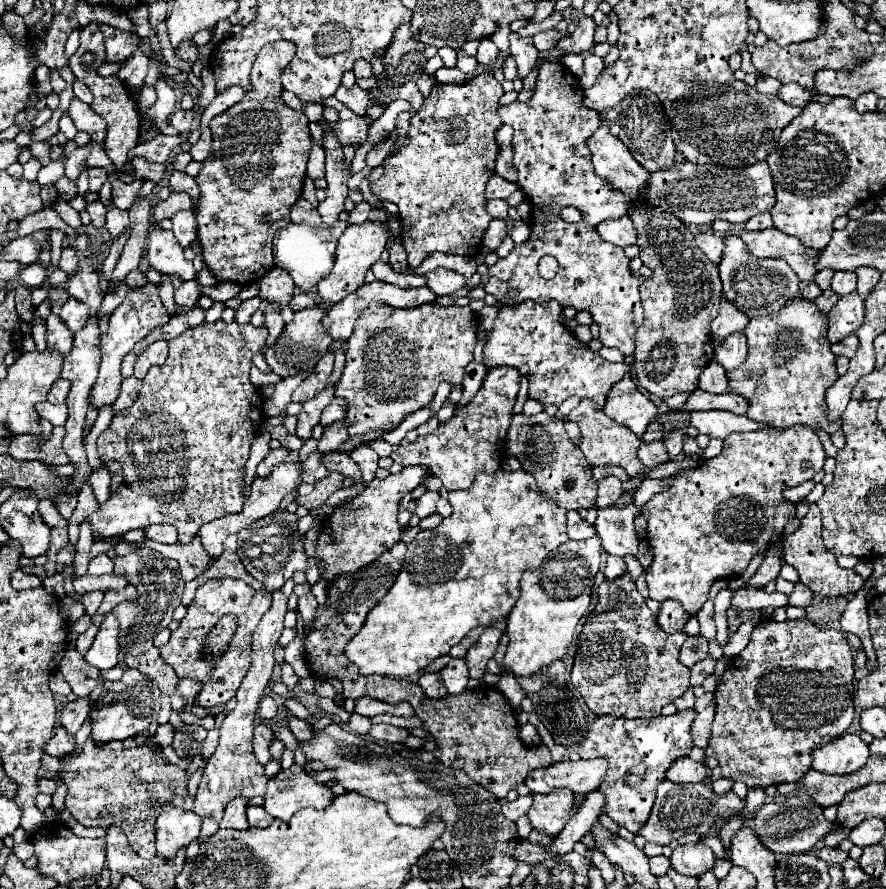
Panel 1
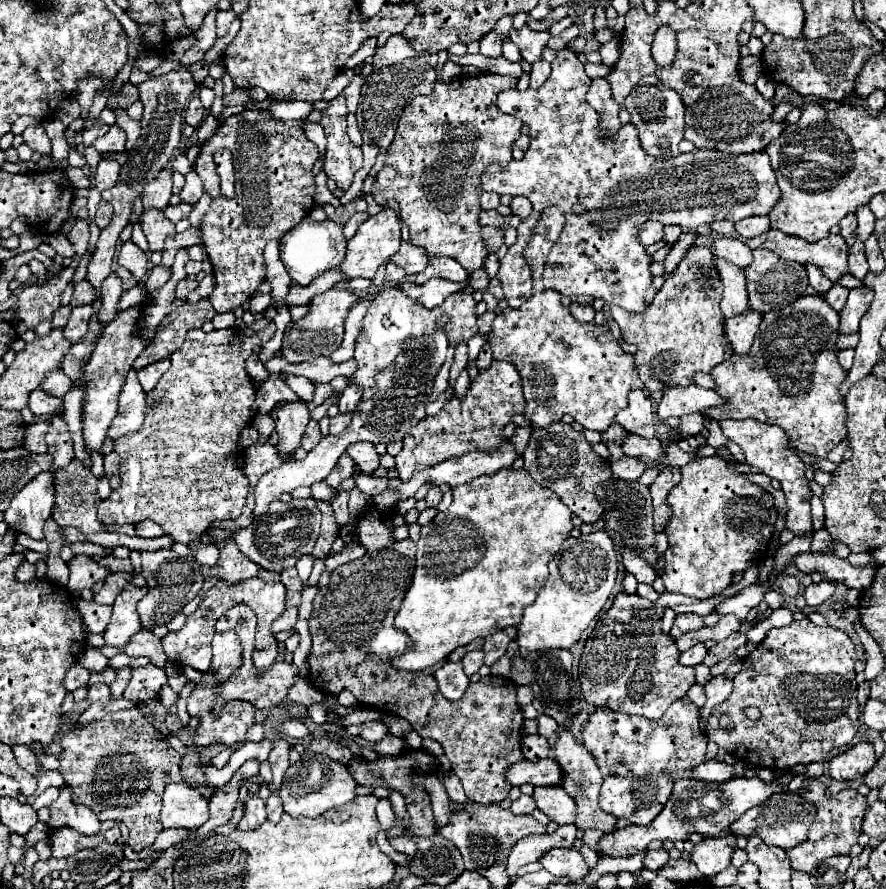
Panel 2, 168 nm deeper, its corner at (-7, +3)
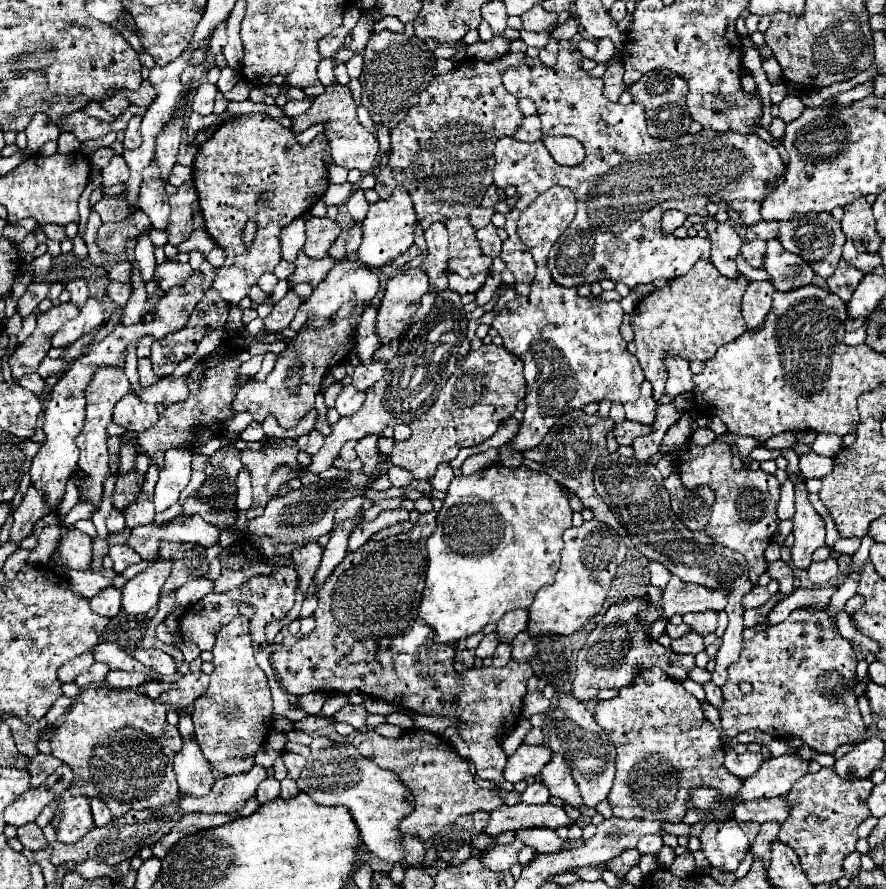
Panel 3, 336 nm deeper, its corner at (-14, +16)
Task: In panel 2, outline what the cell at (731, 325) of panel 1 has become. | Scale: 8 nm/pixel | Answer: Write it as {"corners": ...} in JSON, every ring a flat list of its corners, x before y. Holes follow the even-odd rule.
{"corners":[[716,259,718,273,722,277,724,293,722,293,722,315,724,319,738,317,740,313,748,311,748,293,746,293,746,279,740,267]]}

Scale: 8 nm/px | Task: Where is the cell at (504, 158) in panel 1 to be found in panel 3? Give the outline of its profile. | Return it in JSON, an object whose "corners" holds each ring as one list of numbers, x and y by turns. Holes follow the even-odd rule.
{"corners":[[525,116,523,124,517,128,517,132,515,132,513,138,515,140,523,140,523,142,535,142,535,140,543,138,539,116]]}

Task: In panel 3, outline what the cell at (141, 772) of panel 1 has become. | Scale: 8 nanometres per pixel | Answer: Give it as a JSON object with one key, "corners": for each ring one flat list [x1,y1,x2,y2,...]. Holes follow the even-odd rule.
{"corners":[[107,682,91,684,81,688,81,692,73,698,73,704,65,716,65,720,57,726,51,738,51,754,57,756,63,764,71,766,73,780,69,786,71,794,81,794,89,798,101,798,113,816,127,814,129,810,141,808,161,808,175,802,177,782,175,772,171,768,173,756,181,748,181,734,175,726,167,722,167,706,159,700,149,700,149,696,139,690,117,690]]}

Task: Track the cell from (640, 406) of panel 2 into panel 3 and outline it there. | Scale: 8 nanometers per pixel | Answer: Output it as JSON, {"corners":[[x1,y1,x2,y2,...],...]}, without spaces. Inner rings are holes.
{"corners":[[645,380,641,384,641,396,639,396,639,400,625,404,625,416,627,416,627,420,633,420,633,422,653,424,655,408,657,408,657,402,653,400,651,384]]}

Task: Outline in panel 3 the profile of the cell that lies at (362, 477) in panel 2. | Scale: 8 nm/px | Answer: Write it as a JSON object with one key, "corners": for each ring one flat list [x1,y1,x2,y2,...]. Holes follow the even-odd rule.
{"corners":[[389,466,389,470,387,470,387,476,389,476,389,480,391,480,391,484,393,484,395,488,409,486,409,484,411,484,411,480,413,480,411,472,407,472,407,470,399,468,399,466]]}

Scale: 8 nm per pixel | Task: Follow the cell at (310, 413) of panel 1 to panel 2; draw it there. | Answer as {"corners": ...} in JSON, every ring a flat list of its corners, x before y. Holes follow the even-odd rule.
{"corners":[[310,419,308,427,306,427,306,433,304,433,304,437,302,437,302,449,310,451,310,449,320,441,320,439,322,439,322,435,320,435,318,421,316,421,316,419]]}

